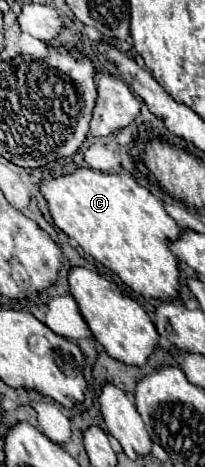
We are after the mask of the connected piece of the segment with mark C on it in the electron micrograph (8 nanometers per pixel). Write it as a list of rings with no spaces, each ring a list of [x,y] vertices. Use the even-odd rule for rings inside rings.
[[[77,168],[69,174],[49,176],[39,180],[39,190],[47,200],[53,224],[63,230],[69,238],[85,250],[85,254],[99,260],[103,266],[113,270],[129,288],[143,294],[145,298],[173,298],[179,290],[177,258],[169,252],[167,240],[179,236],[181,228],[163,210],[163,204],[143,186],[135,182],[131,174],[107,174],[93,168]]]

